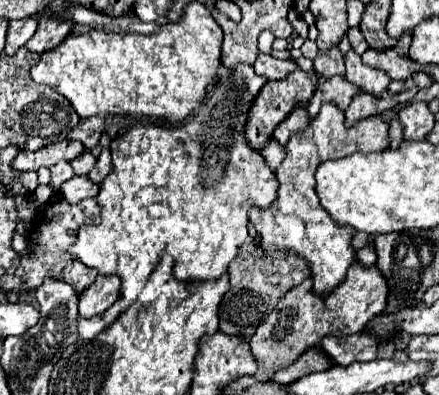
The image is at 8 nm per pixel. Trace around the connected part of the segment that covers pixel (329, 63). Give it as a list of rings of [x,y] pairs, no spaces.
[[[331,48],[327,52],[319,52],[315,62],[315,72],[321,78],[333,78],[333,76],[345,76],[345,62],[339,48]]]

